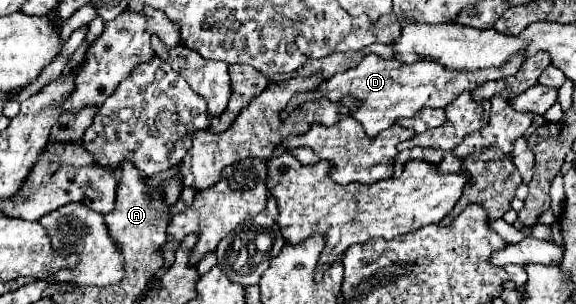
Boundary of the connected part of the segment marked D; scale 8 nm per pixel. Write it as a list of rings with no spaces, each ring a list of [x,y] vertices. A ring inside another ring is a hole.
[[[516,52],[516,56],[512,56],[512,60],[508,64],[502,64],[500,68],[482,68],[480,72],[448,72],[446,68],[442,68],[442,64],[436,64],[434,60],[400,64],[398,60],[384,60],[378,54],[366,54],[356,68],[324,80],[320,88],[310,94],[310,98],[328,98],[332,102],[338,102],[346,94],[360,98],[362,104],[352,116],[364,126],[366,136],[376,136],[378,132],[396,124],[398,118],[412,118],[424,106],[446,108],[464,90],[474,90],[488,80],[502,80],[516,74],[524,58],[524,52]]]

